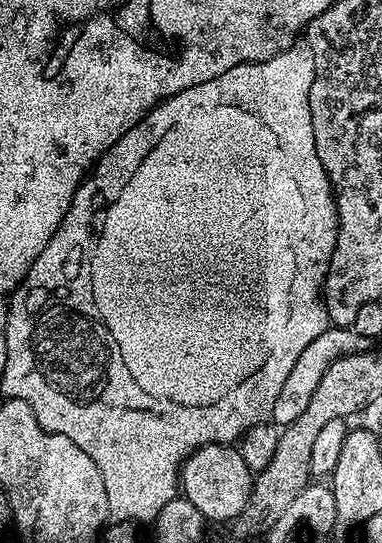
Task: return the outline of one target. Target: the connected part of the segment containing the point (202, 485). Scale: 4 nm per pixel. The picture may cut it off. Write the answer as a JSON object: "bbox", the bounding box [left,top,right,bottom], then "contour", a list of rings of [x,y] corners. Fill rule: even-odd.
{"bbox":[180,444,255,522],"contour":[[[209,444],[187,456],[180,473],[180,492],[207,522],[232,522],[244,510],[254,485],[255,473],[248,470],[241,451],[229,444]]]}

